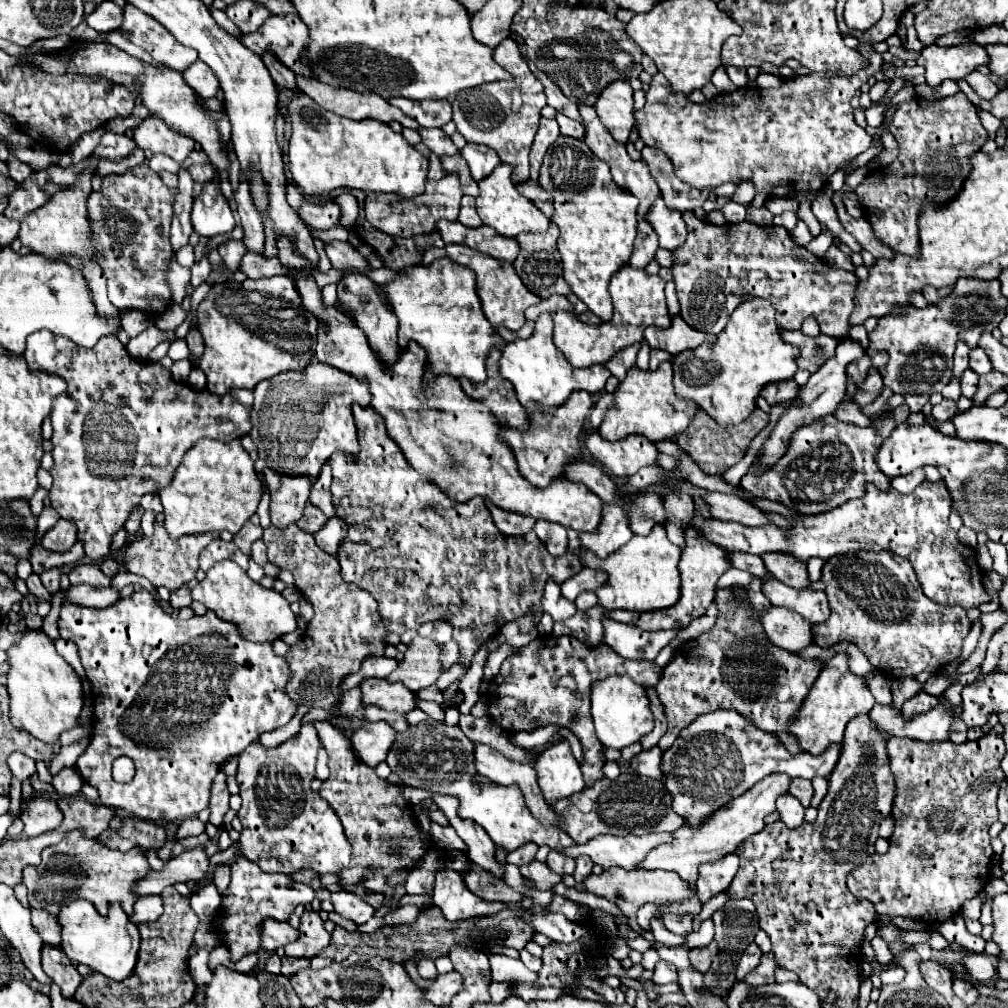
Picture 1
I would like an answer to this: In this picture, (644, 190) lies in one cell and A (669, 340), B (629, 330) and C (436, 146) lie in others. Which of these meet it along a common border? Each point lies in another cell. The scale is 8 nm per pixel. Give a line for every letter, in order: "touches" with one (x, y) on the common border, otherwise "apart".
A: apart
B: apart
C: apart

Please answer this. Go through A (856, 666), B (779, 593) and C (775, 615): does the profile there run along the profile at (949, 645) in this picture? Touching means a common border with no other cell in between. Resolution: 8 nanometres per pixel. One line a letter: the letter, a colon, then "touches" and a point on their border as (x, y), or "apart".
A: touches (862, 652)
B: touches (829, 609)
C: touches (813, 634)

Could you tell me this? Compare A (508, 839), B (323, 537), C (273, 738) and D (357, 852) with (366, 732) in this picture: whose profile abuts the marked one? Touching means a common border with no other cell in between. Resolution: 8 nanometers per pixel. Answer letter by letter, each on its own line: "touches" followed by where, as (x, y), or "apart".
A: touches (390, 747)
B: apart
C: apart
D: touches (359, 757)

